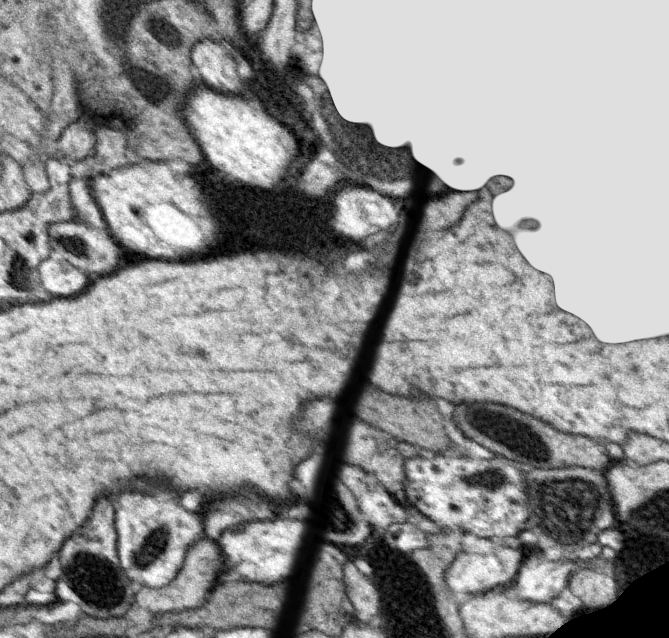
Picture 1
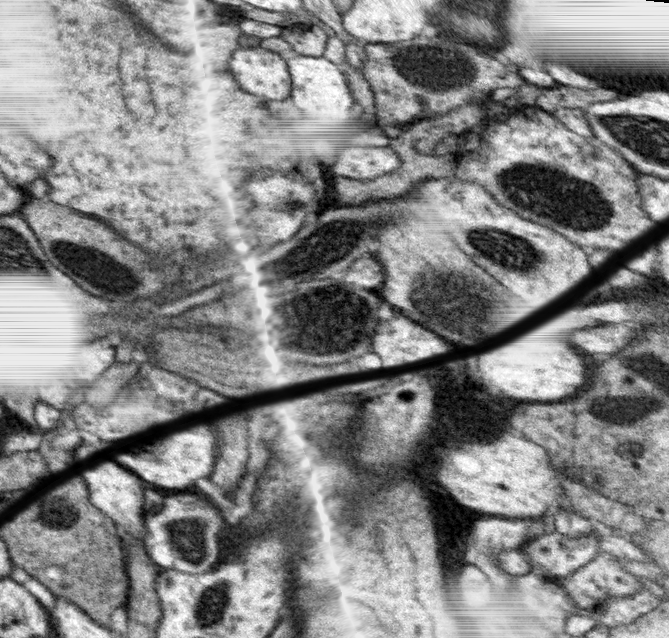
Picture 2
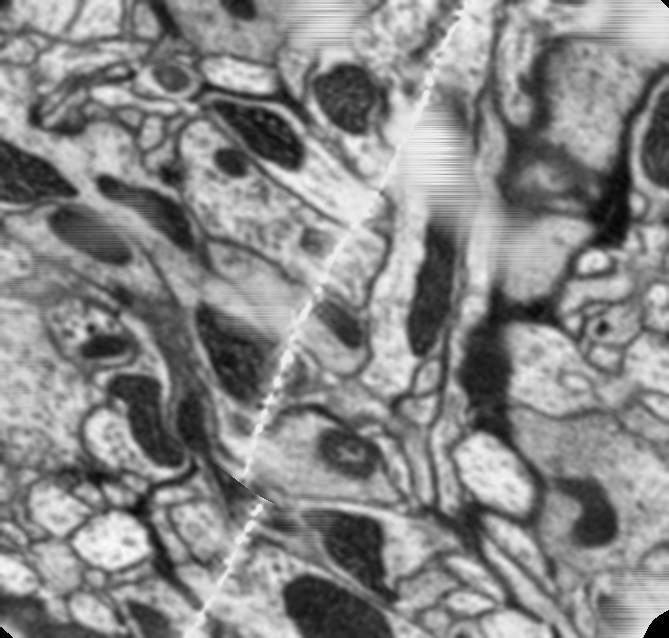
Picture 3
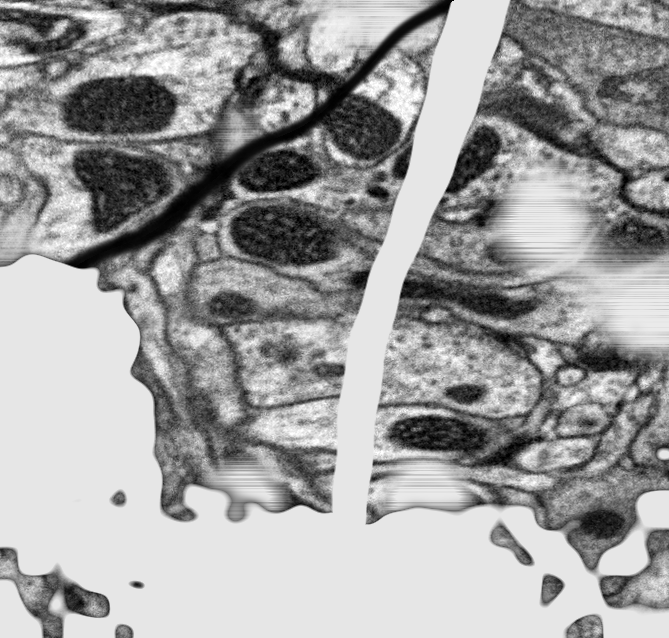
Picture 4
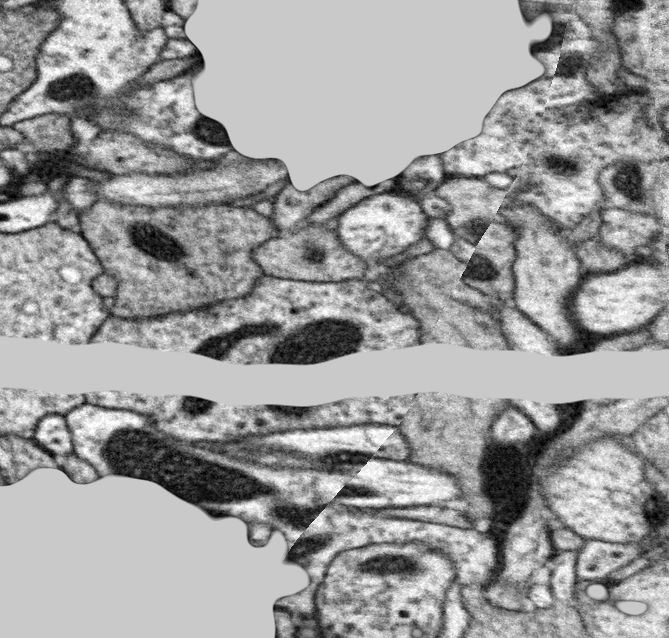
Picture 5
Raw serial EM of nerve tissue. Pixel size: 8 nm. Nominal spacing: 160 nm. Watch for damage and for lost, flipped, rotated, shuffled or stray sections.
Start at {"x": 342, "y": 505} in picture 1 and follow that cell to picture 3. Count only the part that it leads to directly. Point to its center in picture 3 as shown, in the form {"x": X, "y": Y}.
{"x": 274, "y": 137}

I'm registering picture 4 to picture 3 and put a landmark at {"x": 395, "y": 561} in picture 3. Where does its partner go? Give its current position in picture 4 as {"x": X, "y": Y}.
{"x": 82, "y": 190}

